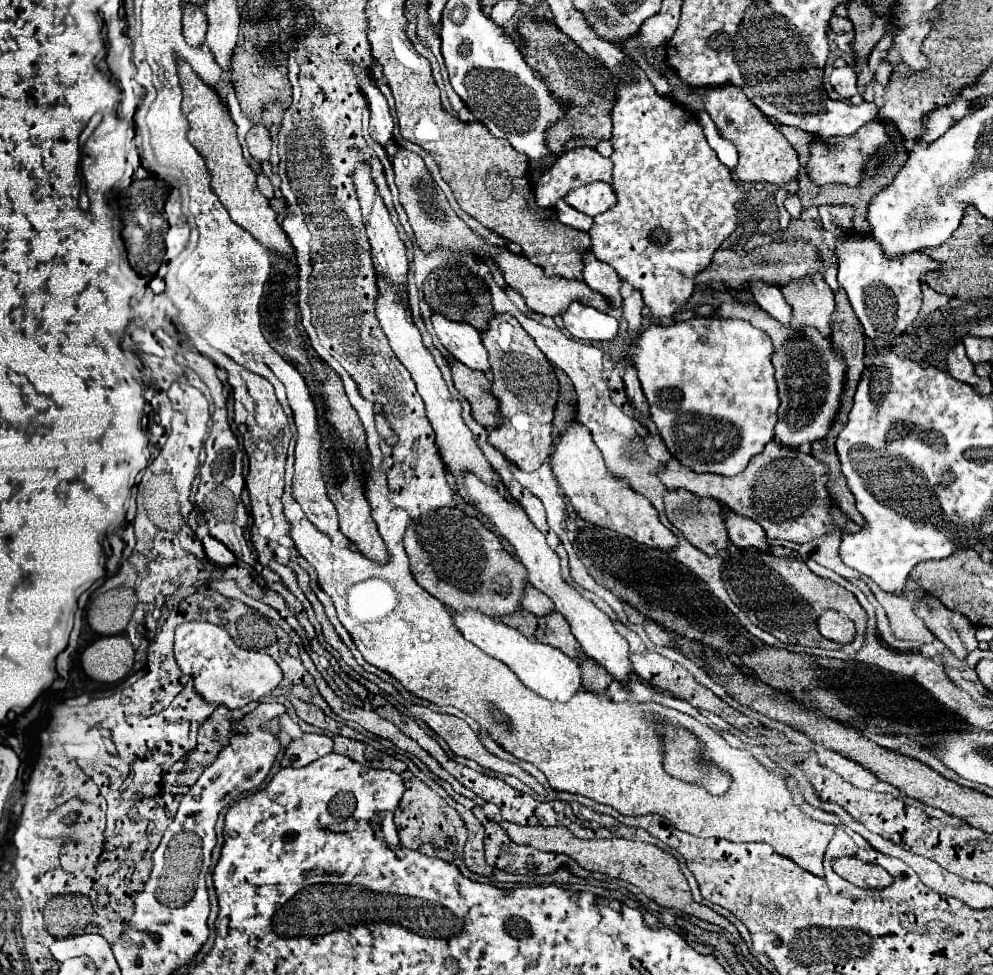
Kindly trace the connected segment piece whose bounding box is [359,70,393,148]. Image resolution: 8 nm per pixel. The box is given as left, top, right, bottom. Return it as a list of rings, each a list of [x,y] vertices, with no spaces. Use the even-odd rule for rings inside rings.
[[[359,70],[359,78],[363,78],[363,92],[369,102],[369,112],[371,112],[371,124],[369,124],[369,134],[371,138],[381,144],[383,148],[393,140],[393,118],[389,114],[389,106],[381,90],[367,78],[365,70]]]

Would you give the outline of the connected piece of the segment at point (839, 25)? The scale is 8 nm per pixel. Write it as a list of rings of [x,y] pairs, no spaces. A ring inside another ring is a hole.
[[[833,16],[831,18],[831,30],[835,34],[845,34],[845,32],[853,32],[853,24],[849,18],[841,18],[841,16]]]

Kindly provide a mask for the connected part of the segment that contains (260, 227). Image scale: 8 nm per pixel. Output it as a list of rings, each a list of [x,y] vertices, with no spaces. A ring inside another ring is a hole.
[[[179,60],[177,70],[179,70],[177,72],[179,84],[183,88],[181,112],[185,112],[185,118],[189,122],[187,138],[191,146],[207,162],[205,166],[211,176],[211,190],[217,194],[221,204],[227,208],[235,224],[239,224],[249,234],[253,234],[253,238],[257,238],[267,250],[277,252],[285,258],[293,258],[295,250],[289,238],[285,236],[285,232],[281,230],[281,226],[277,224],[277,214],[273,212],[273,208],[269,208],[269,200],[259,192],[255,184],[255,172],[249,168],[249,164],[245,162],[241,154],[241,146],[235,134],[235,122],[231,120],[227,106],[221,102],[219,94],[213,88],[209,88],[185,60]]]

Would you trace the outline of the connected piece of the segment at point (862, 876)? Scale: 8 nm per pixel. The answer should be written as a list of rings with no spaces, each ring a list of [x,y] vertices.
[[[835,858],[833,870],[847,882],[861,886],[861,888],[885,888],[893,882],[893,876],[887,874],[881,866],[873,866],[869,862],[863,862],[859,858]]]

